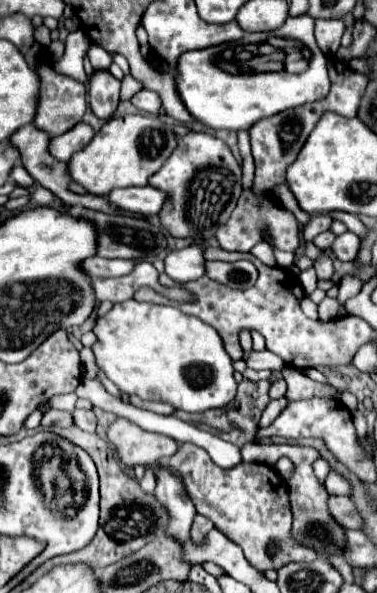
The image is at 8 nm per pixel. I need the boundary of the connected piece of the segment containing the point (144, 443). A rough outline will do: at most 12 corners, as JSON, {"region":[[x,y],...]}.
{"region":[[117,418],[107,436],[119,460],[157,466],[179,448],[173,438]]}

